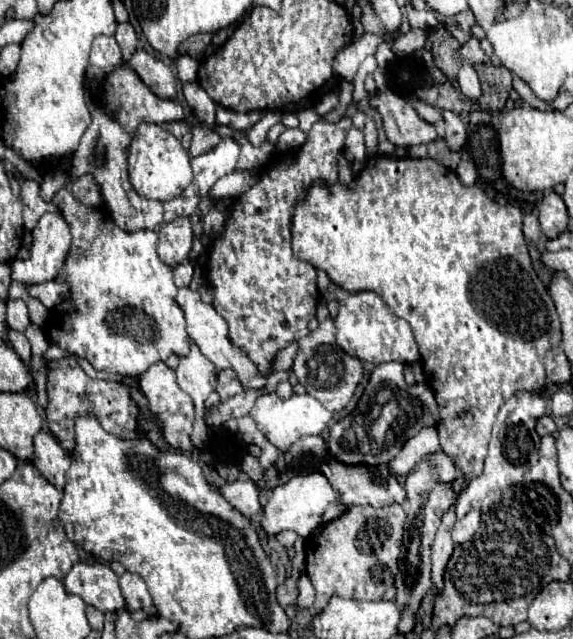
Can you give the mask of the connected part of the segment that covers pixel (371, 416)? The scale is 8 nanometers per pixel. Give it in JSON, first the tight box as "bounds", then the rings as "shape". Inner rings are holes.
{"bounds":[329,363,439,465],"shape":[[[381,363],[373,369],[369,383],[357,403],[357,407],[351,411],[349,417],[337,421],[329,429],[329,453],[345,465],[381,465],[389,463],[395,459],[399,449],[419,433],[423,427],[435,427],[439,423],[439,407],[435,401],[435,393],[427,383],[417,383],[417,385],[407,385],[401,373],[401,365],[393,363]],[[389,399],[397,399],[401,415],[397,421],[393,421],[387,431],[377,431],[377,421],[381,413],[381,405],[387,403]]]}

